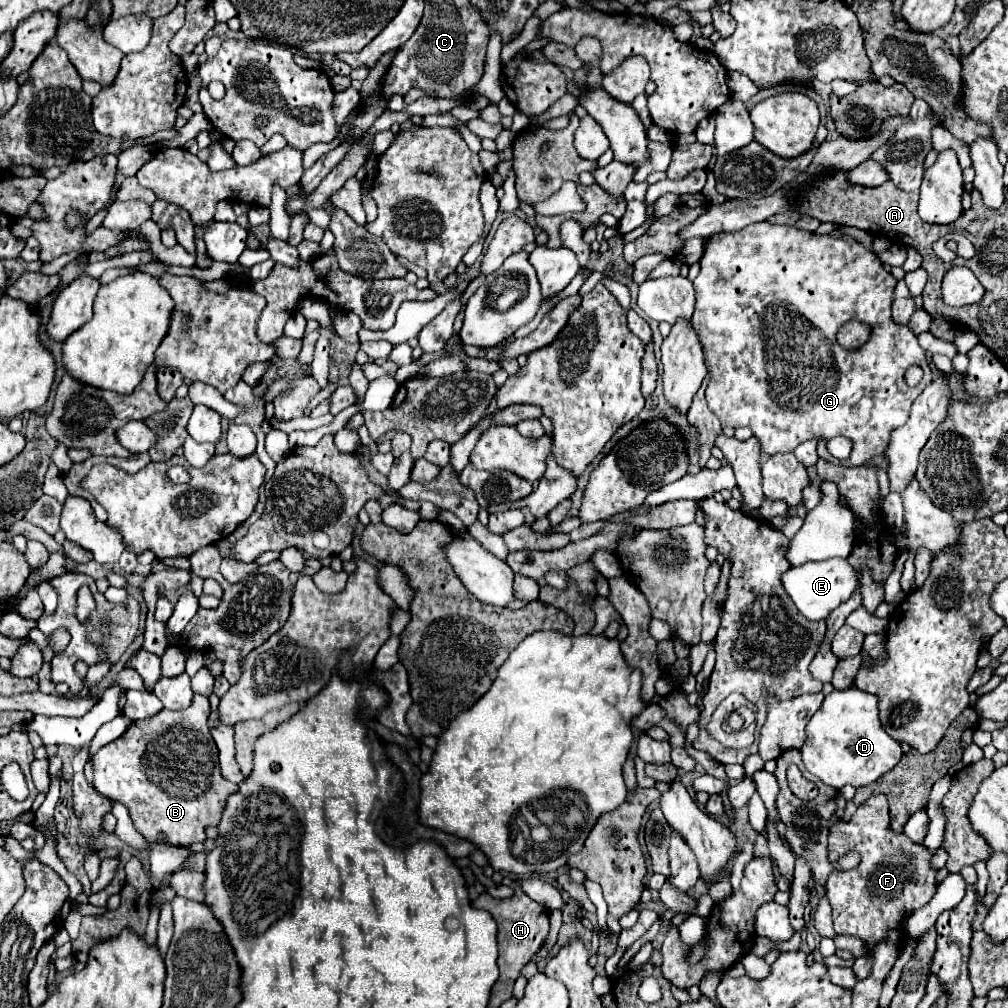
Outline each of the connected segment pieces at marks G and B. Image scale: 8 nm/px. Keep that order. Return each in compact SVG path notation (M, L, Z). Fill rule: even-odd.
M757 222L757 224L751 224L749 228L743 228L743 230L737 230L737 232L719 232L719 234L713 234L713 236L705 238L705 250L703 250L703 256L699 260L699 266L701 266L701 272L693 282L695 292L697 292L693 324L695 324L695 328L697 328L699 336L701 336L701 344L705 348L705 364L707 364L709 374L711 374L711 380L709 380L709 386L707 386L707 392L705 392L707 404L709 404L711 412L719 418L721 426L731 426L731 428L747 426L747 428L751 428L753 434L757 436L759 444L761 444L761 450L771 454L771 456L773 454L793 452L805 440L817 440L819 458L823 458L823 460L827 460L831 464L841 464L841 466L863 466L863 464L871 462L877 454L883 454L887 450L887 446L889 446L891 432L895 428L903 426L909 420L911 406L913 406L915 398L923 392L923 388L931 382L933 370L931 370L931 364L927 360L925 350L917 342L917 336L907 326L893 324L891 302L893 302L893 286L897 284L897 280L889 272L885 272L879 258L875 254L871 254L857 240L815 236L811 232L805 232L805 230L799 230L799 228L793 228L793 226ZM849 320L859 320L859 322L865 322L865 324L871 326L869 340L857 350L845 350L835 340L837 330ZM911 364L919 364L925 370L923 380L915 388L907 386L907 382L903 378L905 370ZM835 436L845 436L845 438L849 438L853 442L853 450L851 450L847 460L839 460L839 458L829 454L827 440L831 440Z
M195 694L189 708L173 712L163 708L159 714L131 722L123 736L113 740L111 744L103 746L95 756L95 780L93 786L99 794L119 800L127 806L135 830L147 842L159 842L163 836L175 846L189 846L195 842L205 842L205 826L215 826L221 818L225 798L229 792L235 792L237 786L221 776L217 746L211 738L209 722L209 700L205 696Z

